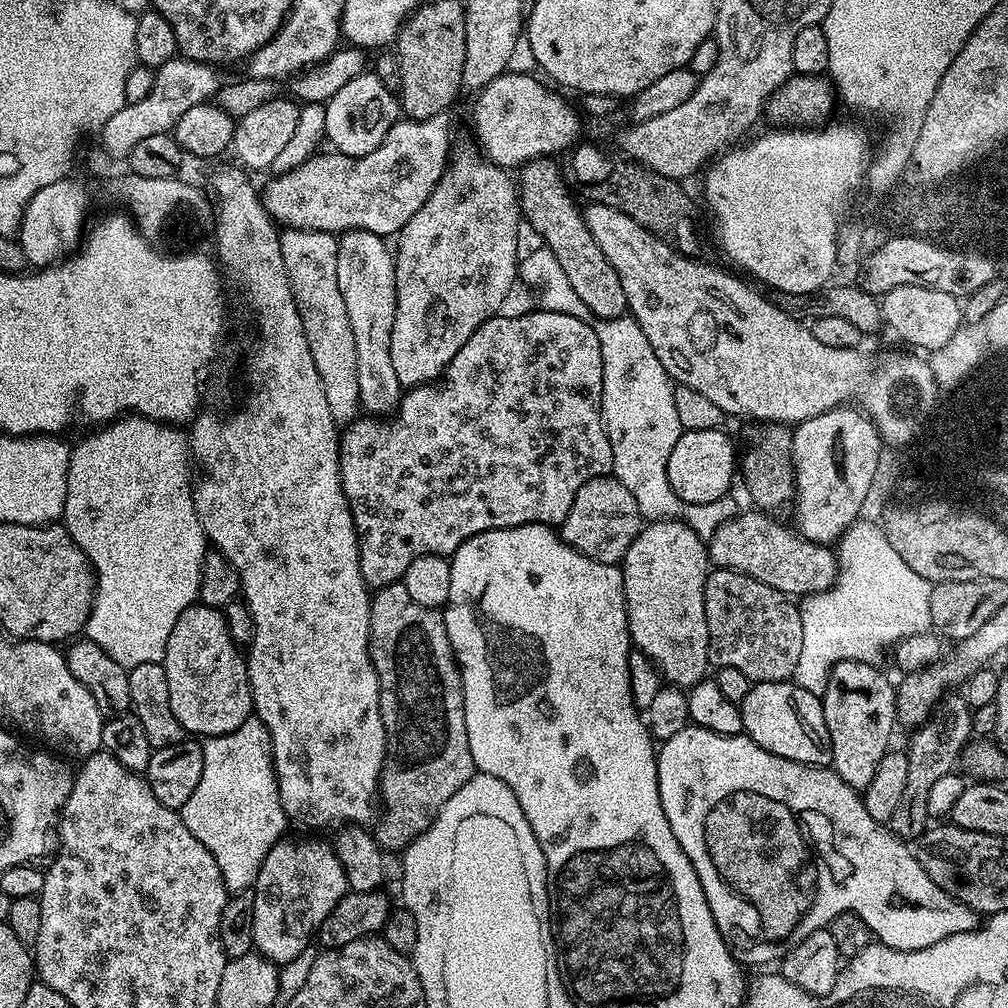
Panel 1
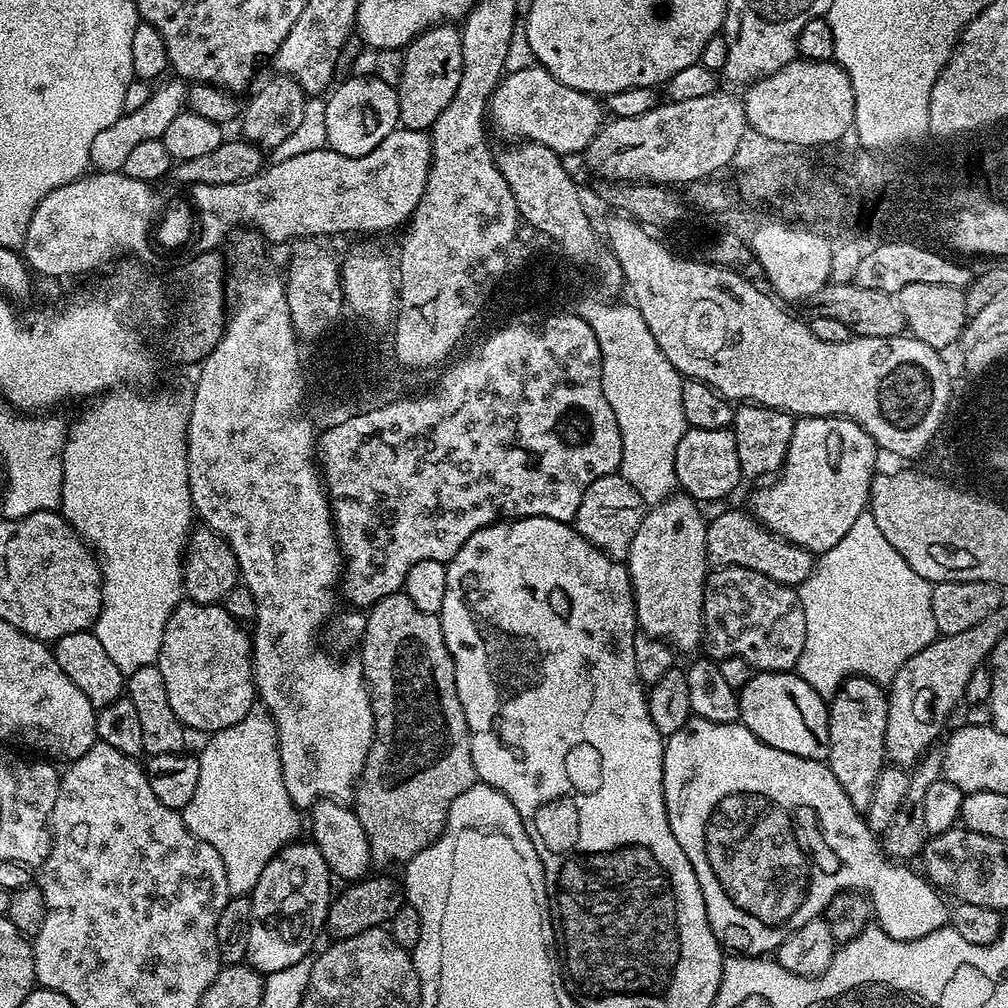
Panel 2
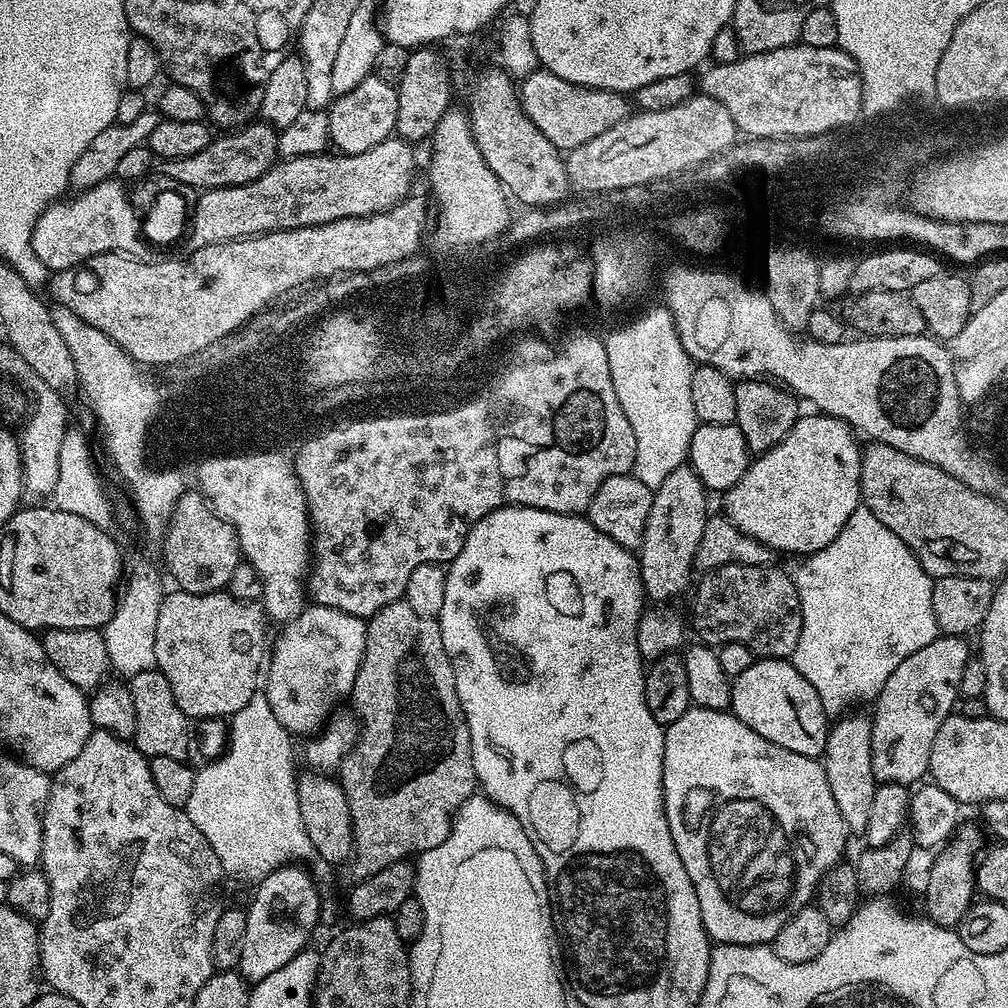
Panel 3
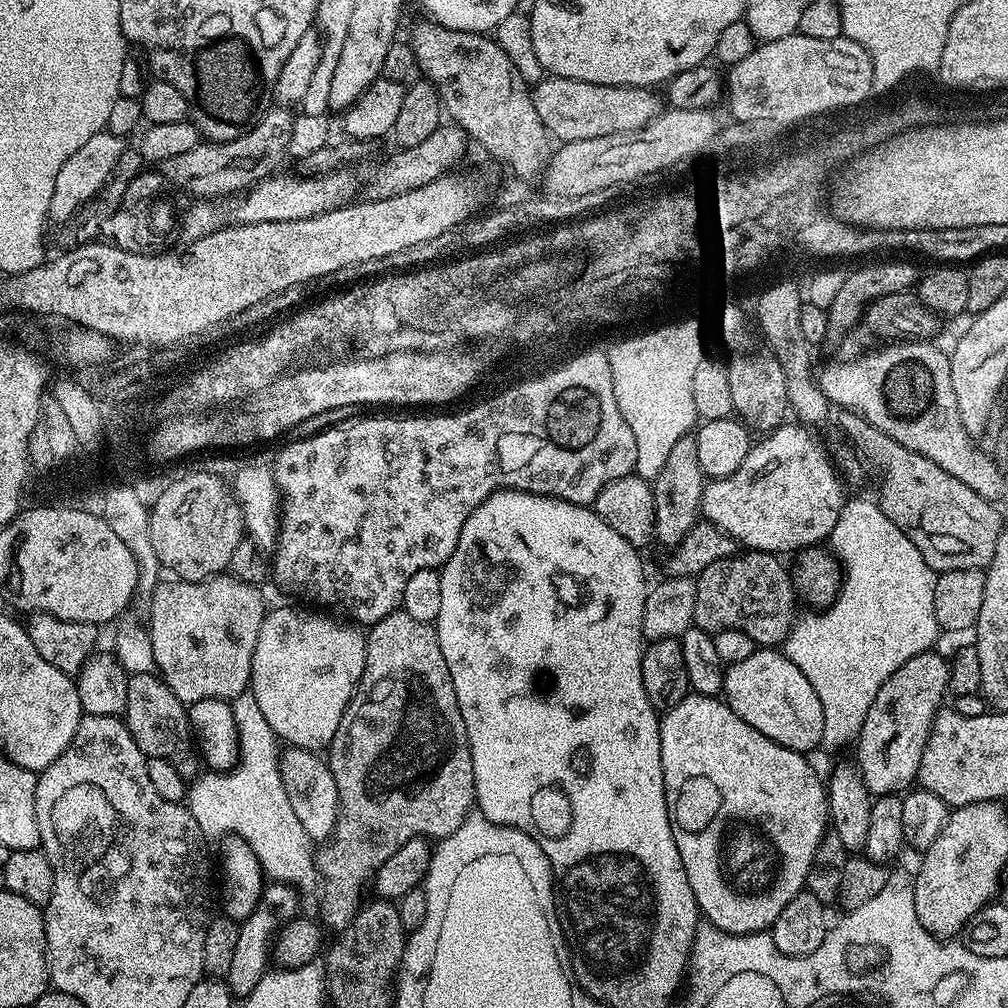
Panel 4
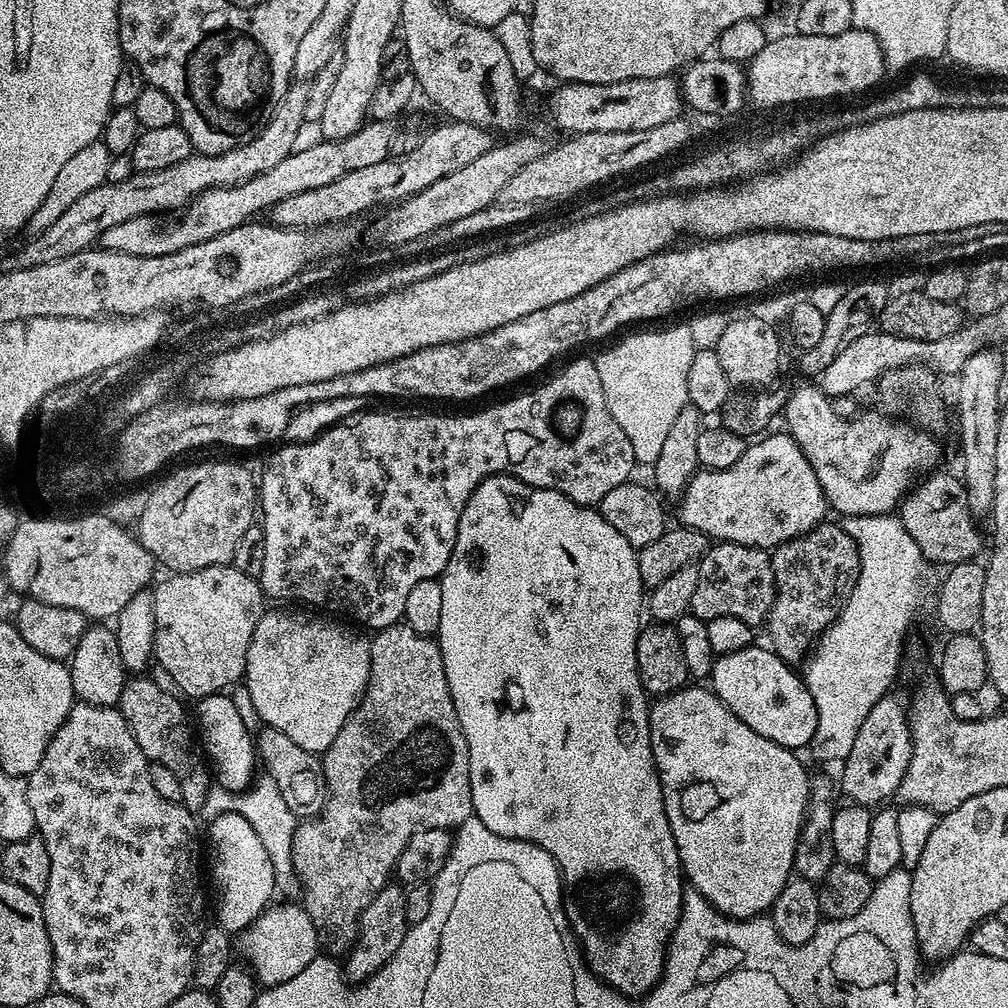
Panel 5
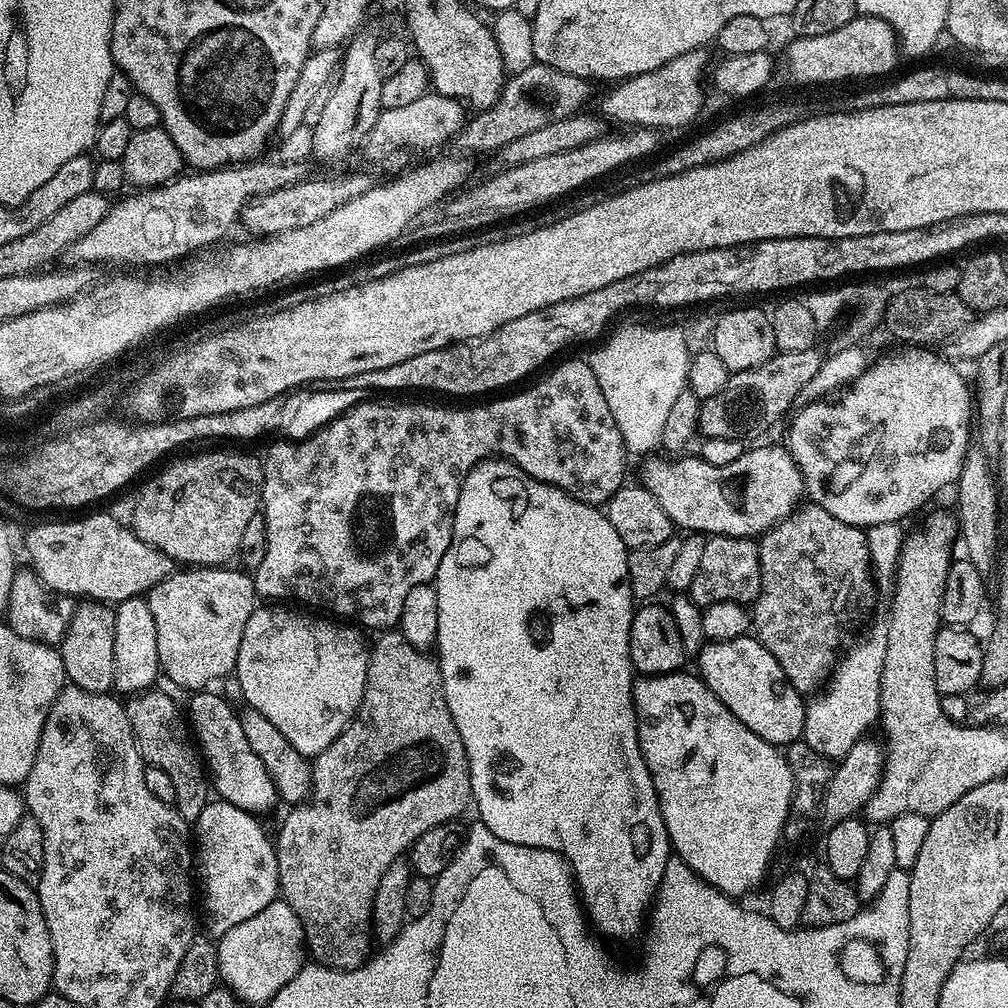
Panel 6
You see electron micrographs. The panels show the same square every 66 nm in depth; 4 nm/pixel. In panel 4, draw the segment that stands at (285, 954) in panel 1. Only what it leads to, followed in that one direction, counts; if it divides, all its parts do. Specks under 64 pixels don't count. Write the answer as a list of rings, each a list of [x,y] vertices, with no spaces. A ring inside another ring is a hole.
[[[269,883],[264,893],[260,895],[258,906],[240,924],[237,949],[234,950],[233,961],[230,962],[230,970],[224,977],[230,993],[235,999],[244,1000],[250,995],[264,973],[269,969],[268,964],[272,954],[272,945],[283,922],[293,919],[297,915],[300,900],[296,889],[288,884]]]

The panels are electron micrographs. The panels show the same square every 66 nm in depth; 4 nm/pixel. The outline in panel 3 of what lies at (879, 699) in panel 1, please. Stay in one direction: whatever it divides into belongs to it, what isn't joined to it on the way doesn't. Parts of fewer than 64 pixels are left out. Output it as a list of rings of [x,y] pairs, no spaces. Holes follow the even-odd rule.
[[[841,715],[829,727],[822,763],[826,770],[826,782],[830,782],[830,791],[834,794],[834,802],[838,802],[838,812],[842,814],[842,820],[846,822],[849,833],[863,834],[866,825],[870,823],[870,809],[874,803],[878,781],[874,774],[872,755],[870,754],[872,721],[867,715],[852,715]]]

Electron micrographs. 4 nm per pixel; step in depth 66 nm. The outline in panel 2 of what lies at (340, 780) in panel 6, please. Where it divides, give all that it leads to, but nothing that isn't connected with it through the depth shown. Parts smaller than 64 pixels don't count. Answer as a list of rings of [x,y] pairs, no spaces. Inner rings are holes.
[[[403,590],[395,592],[386,598],[382,598],[376,604],[373,604],[371,608],[367,609],[366,626],[364,627],[363,636],[359,637],[359,644],[360,656],[358,656],[358,663],[364,667],[364,680],[368,684],[376,733],[372,739],[370,754],[366,758],[364,769],[354,789],[354,801],[356,800],[354,811],[362,822],[362,830],[366,830],[366,838],[370,842],[370,854],[372,855],[373,865],[400,863],[400,865],[403,865],[405,862],[413,860],[422,850],[426,850],[426,846],[433,844],[437,838],[443,836],[444,829],[448,823],[448,811],[454,802],[454,798],[458,798],[458,794],[466,794],[466,790],[470,790],[470,786],[477,783],[478,777],[476,775],[476,767],[474,766],[474,758],[472,757],[472,747],[470,746],[472,735],[468,729],[466,714],[462,710],[462,702],[458,698],[454,662],[452,661],[452,655],[448,652],[446,638],[442,634],[439,615],[418,610],[418,607],[407,597]]]

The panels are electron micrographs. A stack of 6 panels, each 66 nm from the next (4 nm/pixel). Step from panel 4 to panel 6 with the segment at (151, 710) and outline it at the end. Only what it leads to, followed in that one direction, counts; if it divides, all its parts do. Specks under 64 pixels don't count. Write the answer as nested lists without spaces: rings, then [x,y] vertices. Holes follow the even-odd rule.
[[[143,691],[127,701],[130,726],[145,765],[167,774],[174,785],[175,810],[192,826],[210,802],[210,777],[181,705],[179,708],[166,693],[156,691]]]

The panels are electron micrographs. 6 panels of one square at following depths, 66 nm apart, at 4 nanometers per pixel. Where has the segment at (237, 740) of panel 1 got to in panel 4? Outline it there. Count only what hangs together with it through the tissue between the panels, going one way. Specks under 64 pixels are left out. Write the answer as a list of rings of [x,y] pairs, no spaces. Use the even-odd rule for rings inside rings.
[[[251,690],[246,691],[231,701],[234,724],[238,730],[240,743],[240,758],[236,765],[228,772],[205,771],[189,787],[186,797],[186,807],[191,812],[194,822],[204,831],[205,837],[224,836],[223,838],[236,837],[250,846],[260,863],[265,877],[278,884],[288,884],[296,889],[302,897],[303,903],[308,905],[312,900],[320,900],[322,881],[320,872],[316,869],[316,852],[314,841],[308,837],[306,830],[302,830],[302,822],[294,814],[290,806],[290,798],[286,798],[286,786],[282,786],[280,773],[281,741],[270,730],[270,722],[266,722],[262,709],[258,707],[258,698],[254,698]]]

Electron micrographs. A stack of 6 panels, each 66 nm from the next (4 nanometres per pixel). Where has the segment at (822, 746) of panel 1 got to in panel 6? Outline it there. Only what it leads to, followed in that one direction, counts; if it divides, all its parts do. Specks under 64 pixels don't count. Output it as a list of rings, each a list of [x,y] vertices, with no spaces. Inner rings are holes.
[[[755,635],[705,643],[698,653],[698,659],[698,675],[705,686],[751,732],[777,746],[787,746],[803,737],[805,697],[785,680],[782,666],[778,666],[774,654],[770,654],[770,650],[766,650]]]

